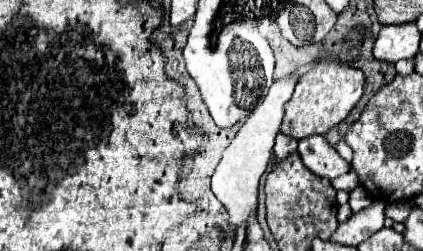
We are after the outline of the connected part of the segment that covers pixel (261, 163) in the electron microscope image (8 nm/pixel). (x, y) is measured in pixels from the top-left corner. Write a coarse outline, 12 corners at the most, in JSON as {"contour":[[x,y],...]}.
{"contour":[[296,77],[274,81],[212,175],[234,229],[248,227],[258,183]]}

